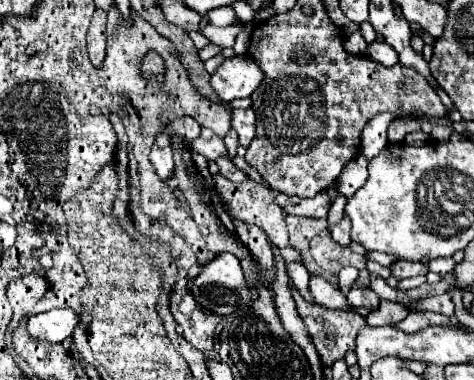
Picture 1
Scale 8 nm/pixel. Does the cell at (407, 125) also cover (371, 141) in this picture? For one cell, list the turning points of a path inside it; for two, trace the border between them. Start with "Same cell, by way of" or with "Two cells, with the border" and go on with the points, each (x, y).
Two cells, with the border (389, 143), (387, 138), (387, 130), (390, 126), (390, 123), (395, 118)

